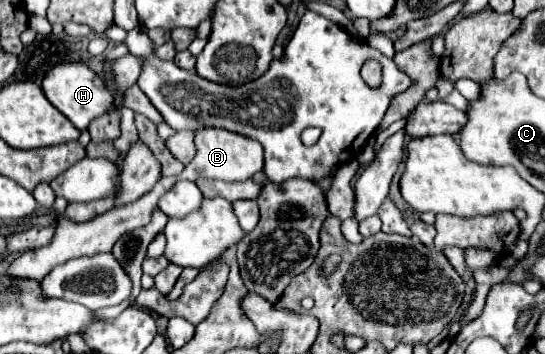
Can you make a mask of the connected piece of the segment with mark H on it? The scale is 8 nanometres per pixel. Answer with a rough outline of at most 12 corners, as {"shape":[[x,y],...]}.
{"shape":[[85,63],[47,71],[41,89],[79,131],[113,107]]}

